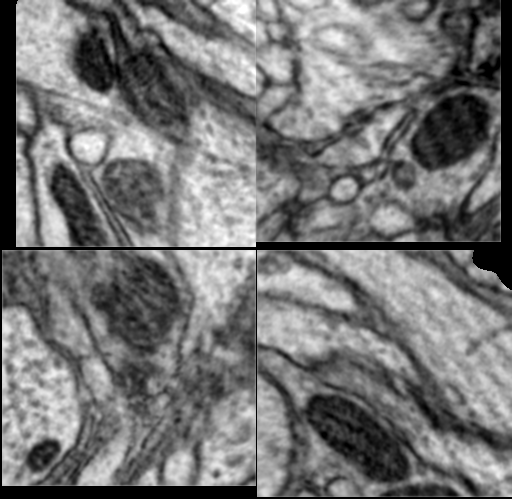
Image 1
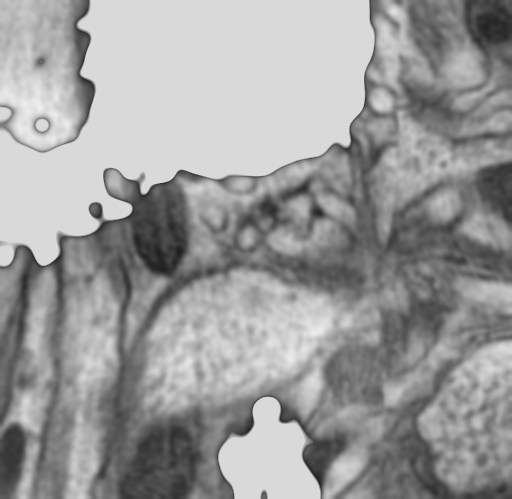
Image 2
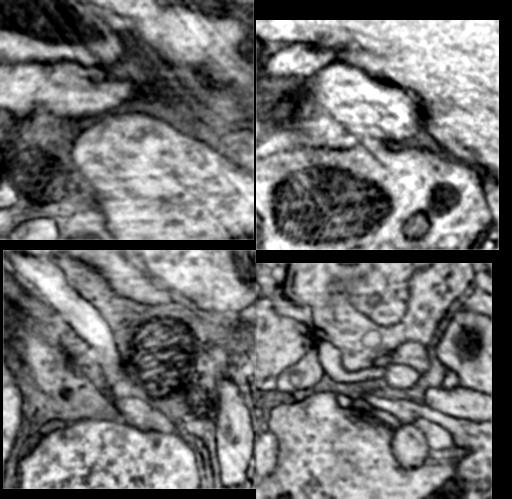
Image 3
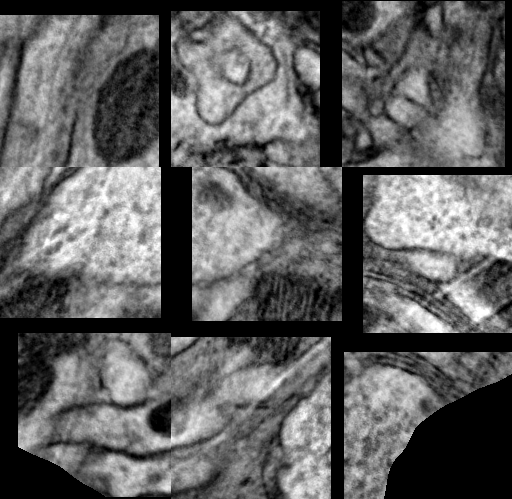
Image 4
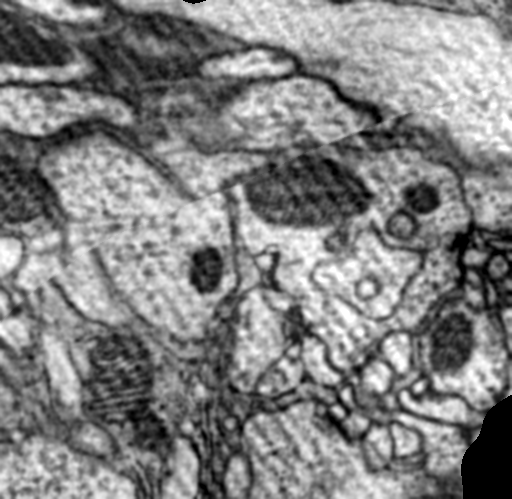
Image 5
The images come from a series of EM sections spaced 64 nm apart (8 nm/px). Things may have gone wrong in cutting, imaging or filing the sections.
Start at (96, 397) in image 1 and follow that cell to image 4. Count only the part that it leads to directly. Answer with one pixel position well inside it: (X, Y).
(321, 354)

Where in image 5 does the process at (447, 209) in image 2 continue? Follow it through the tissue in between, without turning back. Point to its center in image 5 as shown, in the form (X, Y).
(237, 474)

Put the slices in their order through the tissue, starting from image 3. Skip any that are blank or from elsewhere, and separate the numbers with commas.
3, 5, 4, 2, 1

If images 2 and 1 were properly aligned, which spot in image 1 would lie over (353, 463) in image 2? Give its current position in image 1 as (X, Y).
(55, 240)

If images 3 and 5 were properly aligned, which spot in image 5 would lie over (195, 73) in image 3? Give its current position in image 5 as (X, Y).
(149, 84)

